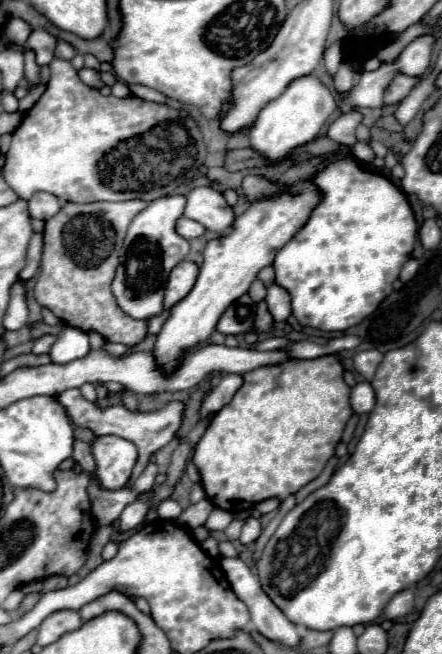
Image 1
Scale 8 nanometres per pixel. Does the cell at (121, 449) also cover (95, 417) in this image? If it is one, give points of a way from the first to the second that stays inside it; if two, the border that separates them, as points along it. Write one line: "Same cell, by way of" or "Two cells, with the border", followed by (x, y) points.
Two cells, with the border (94, 436), (119, 436), (120, 438), (130, 440), (138, 448), (139, 458), (127, 486)

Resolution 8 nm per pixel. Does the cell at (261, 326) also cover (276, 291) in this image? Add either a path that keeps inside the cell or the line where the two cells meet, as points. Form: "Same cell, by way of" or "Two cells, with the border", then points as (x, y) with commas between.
Two cells, with the border (265, 300), (267, 302), (268, 310), (272, 313), (275, 322)

